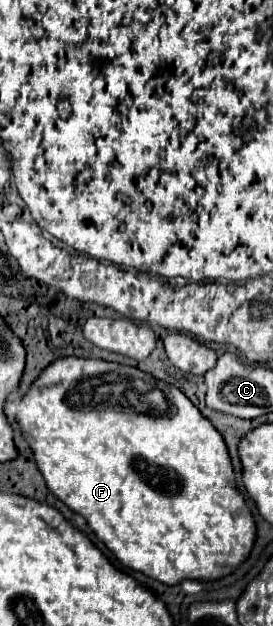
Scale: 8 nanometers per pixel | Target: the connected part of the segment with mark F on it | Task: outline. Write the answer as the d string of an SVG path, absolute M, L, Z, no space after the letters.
M63 356L63 358L55 358L39 374L39 378L31 384L29 392L17 402L17 424L21 426L21 434L25 442L33 450L37 468L41 470L47 482L47 488L59 500L63 500L73 512L81 514L87 520L87 524L97 534L97 538L117 556L117 560L121 560L123 566L133 568L163 584L173 586L185 578L217 580L233 572L233 568L239 566L249 554L253 540L255 540L255 522L253 522L249 508L245 506L245 500L235 490L235 476L233 476L231 460L227 454L227 446L221 434L213 428L213 424L201 416L201 412L193 406L193 402L181 390L133 366L121 366L117 362L107 362L107 360L87 360L87 358L77 358L77 356Z

